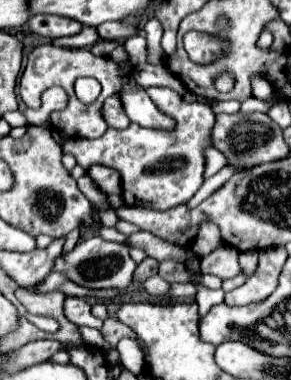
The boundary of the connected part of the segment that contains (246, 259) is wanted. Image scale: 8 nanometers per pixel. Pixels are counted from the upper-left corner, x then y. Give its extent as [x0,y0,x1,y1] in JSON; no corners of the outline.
[238,251,258,277]

